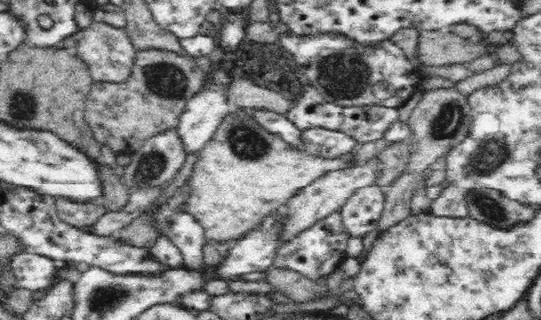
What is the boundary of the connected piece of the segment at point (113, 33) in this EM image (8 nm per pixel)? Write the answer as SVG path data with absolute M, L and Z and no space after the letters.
M93 22L89 27L80 29L77 54L88 63L91 75L95 81L126 82L131 77L137 51L138 48L127 35L125 28Z

